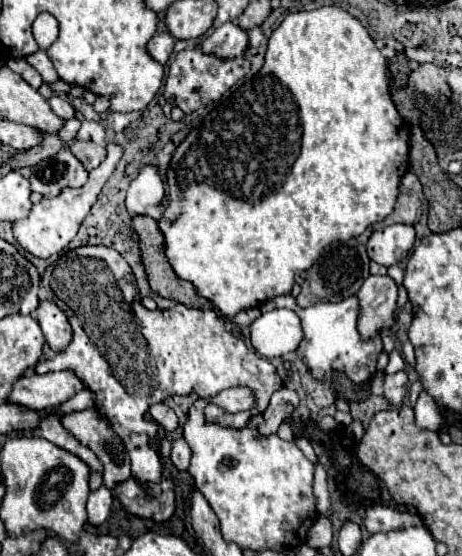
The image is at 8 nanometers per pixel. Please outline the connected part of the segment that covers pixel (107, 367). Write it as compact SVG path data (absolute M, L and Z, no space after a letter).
M80 246L68 250L52 266L46 268L42 276L42 284L48 290L48 298L54 300L56 306L68 316L74 336L72 342L54 358L40 360L36 372L38 374L48 374L52 370L74 372L78 380L96 396L96 410L100 412L100 416L106 418L108 426L124 442L124 448L128 450L132 462L132 476L138 478L140 484L146 482L158 484L162 478L162 462L160 462L158 446L152 440L158 438L159 427L157 423L146 423L144 419L152 404L164 402L168 396L176 396L176 394L188 396L190 392L196 392L200 398L210 398L226 388L244 386L250 388L256 396L256 406L252 410L228 414L214 404L208 404L204 410L206 422L240 430L246 426L246 422L252 416L262 414L266 410L270 396L284 386L284 380L278 376L276 368L266 358L260 358L254 350L250 350L242 338L232 336L226 330L224 320L214 310L194 310L182 304L178 304L172 310L144 308L140 302L138 288L134 284L128 284L134 282L128 270L130 270L128 262L114 248L108 246Z

